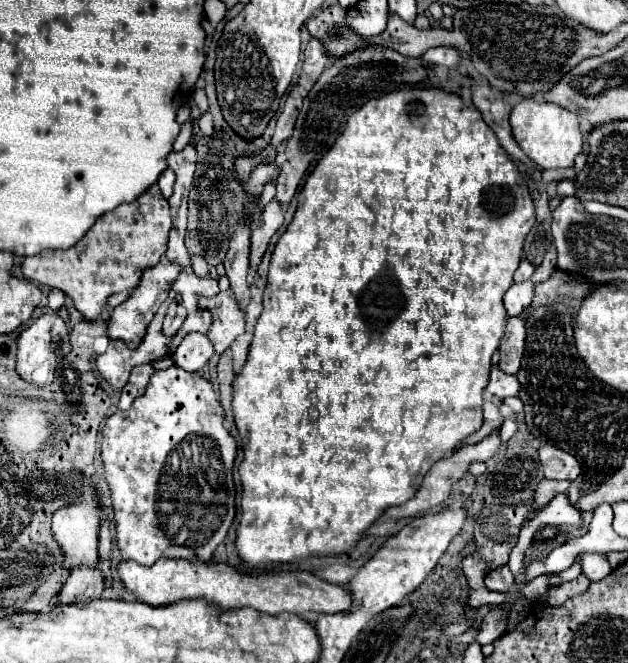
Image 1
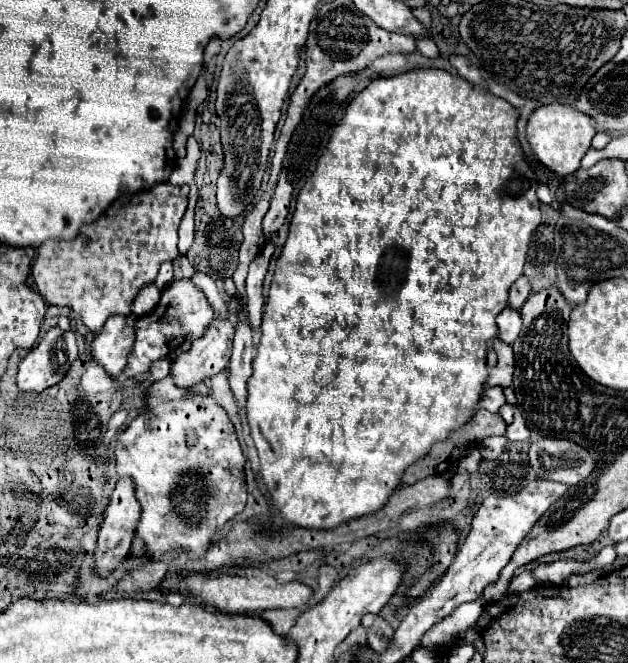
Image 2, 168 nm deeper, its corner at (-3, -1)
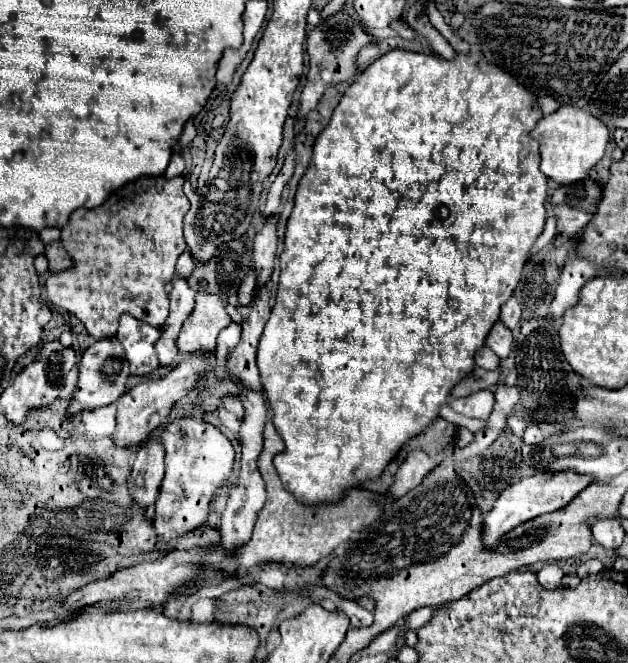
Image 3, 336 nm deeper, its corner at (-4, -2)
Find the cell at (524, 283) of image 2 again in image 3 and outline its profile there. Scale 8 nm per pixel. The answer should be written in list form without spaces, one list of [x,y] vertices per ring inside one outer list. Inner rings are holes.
[[[512,295],[504,305],[502,305],[502,311],[500,311],[500,321],[508,327],[508,329],[516,329],[518,323],[520,323],[520,313],[522,313],[522,305],[518,303],[518,299]]]

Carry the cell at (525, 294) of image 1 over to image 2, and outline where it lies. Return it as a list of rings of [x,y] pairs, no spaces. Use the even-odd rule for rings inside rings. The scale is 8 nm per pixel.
[[[505,306],[503,312],[497,316],[497,328],[499,328],[497,338],[501,338],[503,342],[513,344],[515,338],[519,336],[519,332],[521,332],[521,326],[523,326],[521,312],[517,308]]]

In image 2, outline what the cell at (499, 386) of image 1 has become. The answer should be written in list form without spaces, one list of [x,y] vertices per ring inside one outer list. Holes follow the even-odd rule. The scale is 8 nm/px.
[[[493,386],[493,388],[485,388],[479,406],[481,406],[481,408],[487,408],[489,412],[497,412],[505,402],[507,402],[507,400],[505,400],[503,388],[501,388],[501,386]]]

